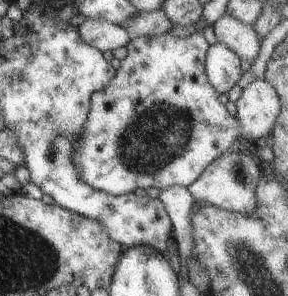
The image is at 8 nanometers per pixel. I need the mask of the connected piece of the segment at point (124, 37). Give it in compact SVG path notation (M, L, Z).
M86 19L77 26L79 37L99 51L114 50L126 46L130 40L122 25L98 19Z

